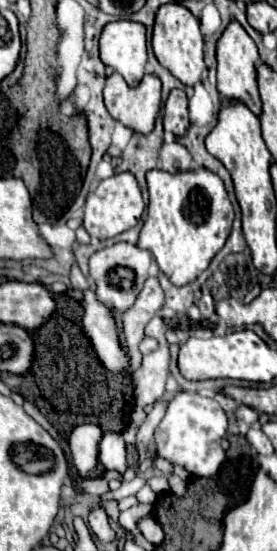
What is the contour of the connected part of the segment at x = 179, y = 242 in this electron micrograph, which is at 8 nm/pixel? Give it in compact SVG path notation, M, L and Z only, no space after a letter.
M206 168L176 174L150 170L146 174L146 182L150 196L148 218L140 230L136 246L154 254L158 268L172 284L190 284L208 268L214 254L230 236L234 208L230 204L226 188L222 180Z

